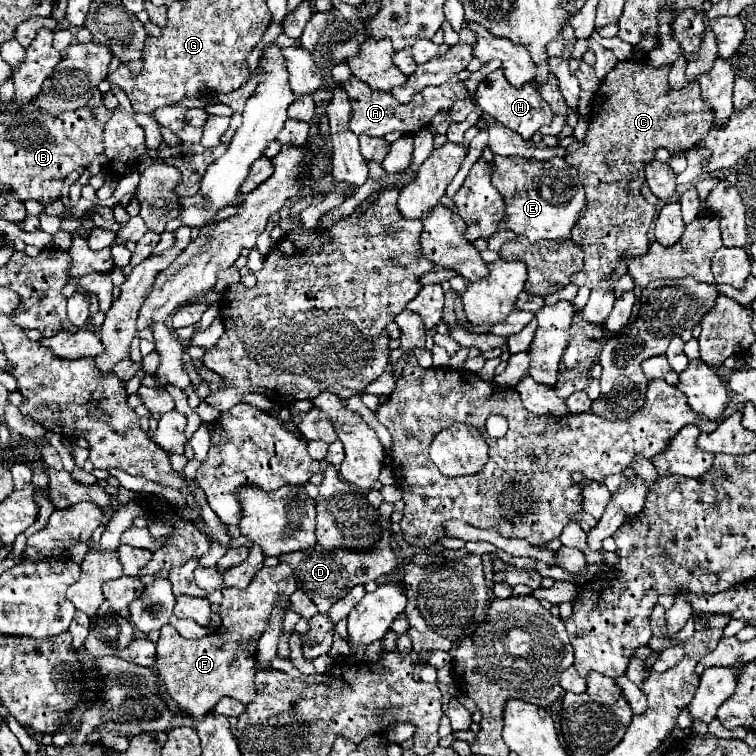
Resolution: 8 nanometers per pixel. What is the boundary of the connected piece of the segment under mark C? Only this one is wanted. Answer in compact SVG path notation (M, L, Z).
M620 61L594 93L586 145L566 155L566 161L578 171L588 201L572 229L572 239L584 251L584 269L570 277L576 287L598 289L604 279L614 287L626 275L628 261L646 253L656 207L646 203L640 193L644 165L654 159L658 147L670 153L688 151L714 123L714 113L702 101L698 81L676 91L668 85L668 73L670 65L652 67L646 61Z

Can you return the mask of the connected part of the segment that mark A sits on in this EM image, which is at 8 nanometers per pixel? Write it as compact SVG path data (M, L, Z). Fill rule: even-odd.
M350 77L346 83L342 83L346 93L352 99L352 117L350 117L350 129L354 135L370 135L370 137L382 137L390 131L398 131L402 135L414 135L420 129L428 127L430 119L440 111L450 111L452 105L458 99L466 99L466 91L462 81L452 79L440 87L422 89L422 93L414 95L414 101L408 105L398 103L388 91L372 91L364 81L358 81L356 77Z

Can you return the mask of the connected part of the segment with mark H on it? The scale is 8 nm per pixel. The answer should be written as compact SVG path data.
M496 69L492 71L476 89L476 103L482 107L484 113L492 115L496 121L504 123L508 129L520 133L526 141L532 139L532 135L542 127L542 125L548 125L552 123L552 109L550 105L540 97L536 85L530 81L528 85L522 85L522 87L514 87L506 81L502 69Z

